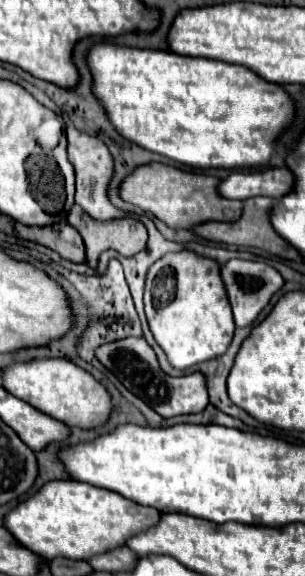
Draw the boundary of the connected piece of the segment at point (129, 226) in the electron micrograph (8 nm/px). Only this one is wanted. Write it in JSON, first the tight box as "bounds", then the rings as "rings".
{"bounds":[66,205,148,267],"rings":[[[72,205],[66,221],[82,235],[86,245],[86,265],[90,267],[96,267],[98,255],[104,249],[114,249],[124,257],[132,257],[140,249],[144,249],[148,239],[144,223],[134,217],[98,221],[92,219],[78,205]]]}

